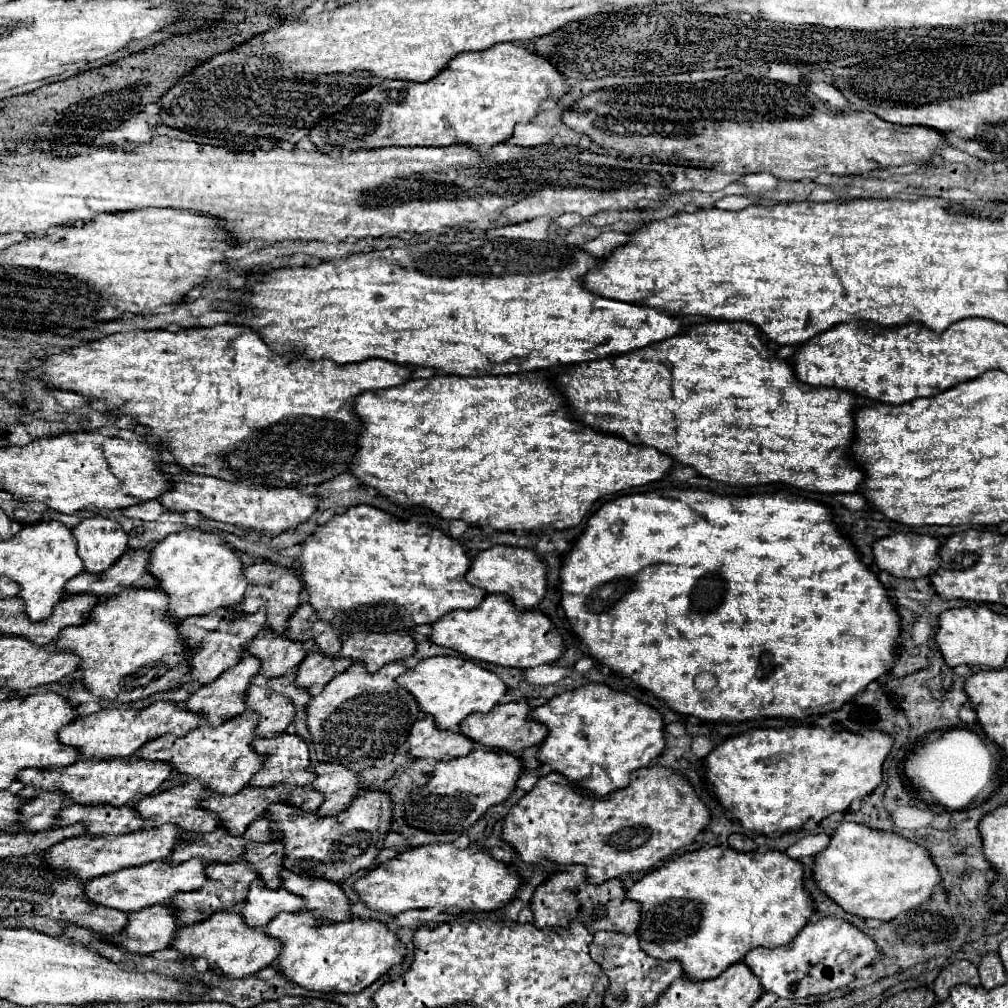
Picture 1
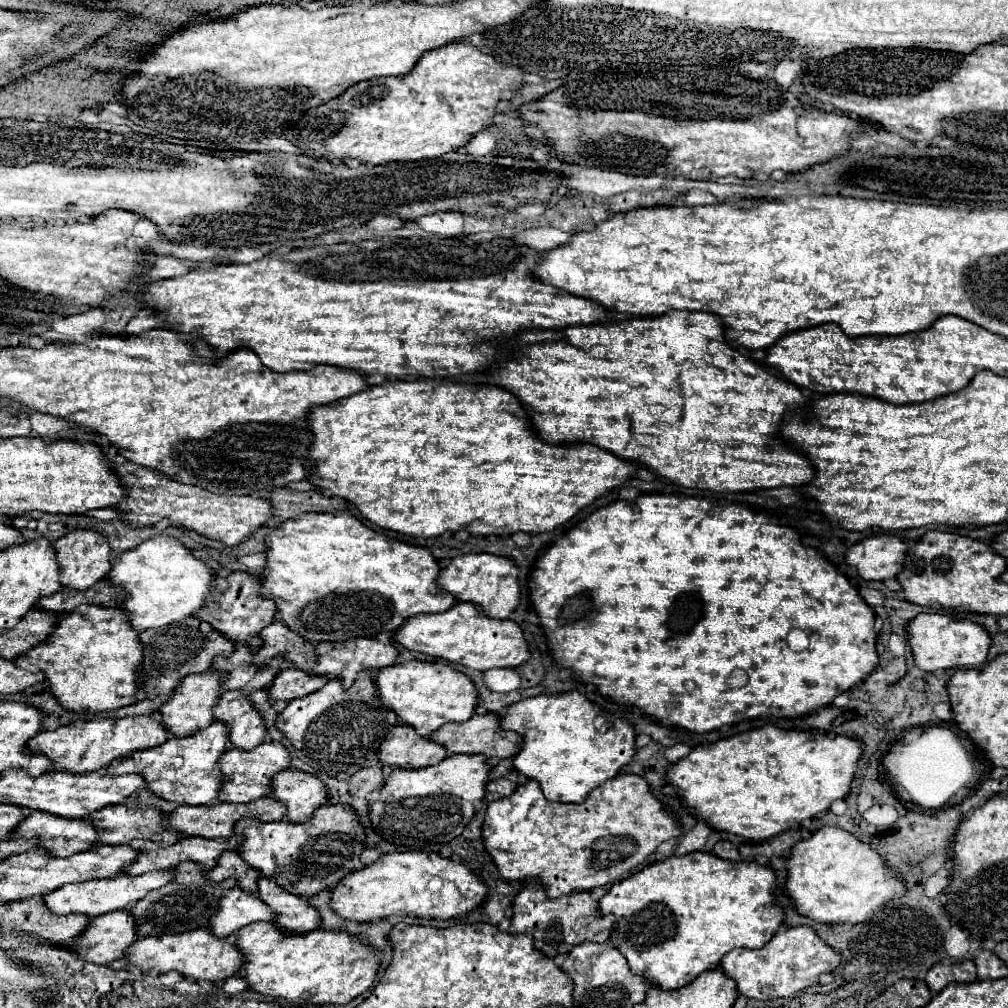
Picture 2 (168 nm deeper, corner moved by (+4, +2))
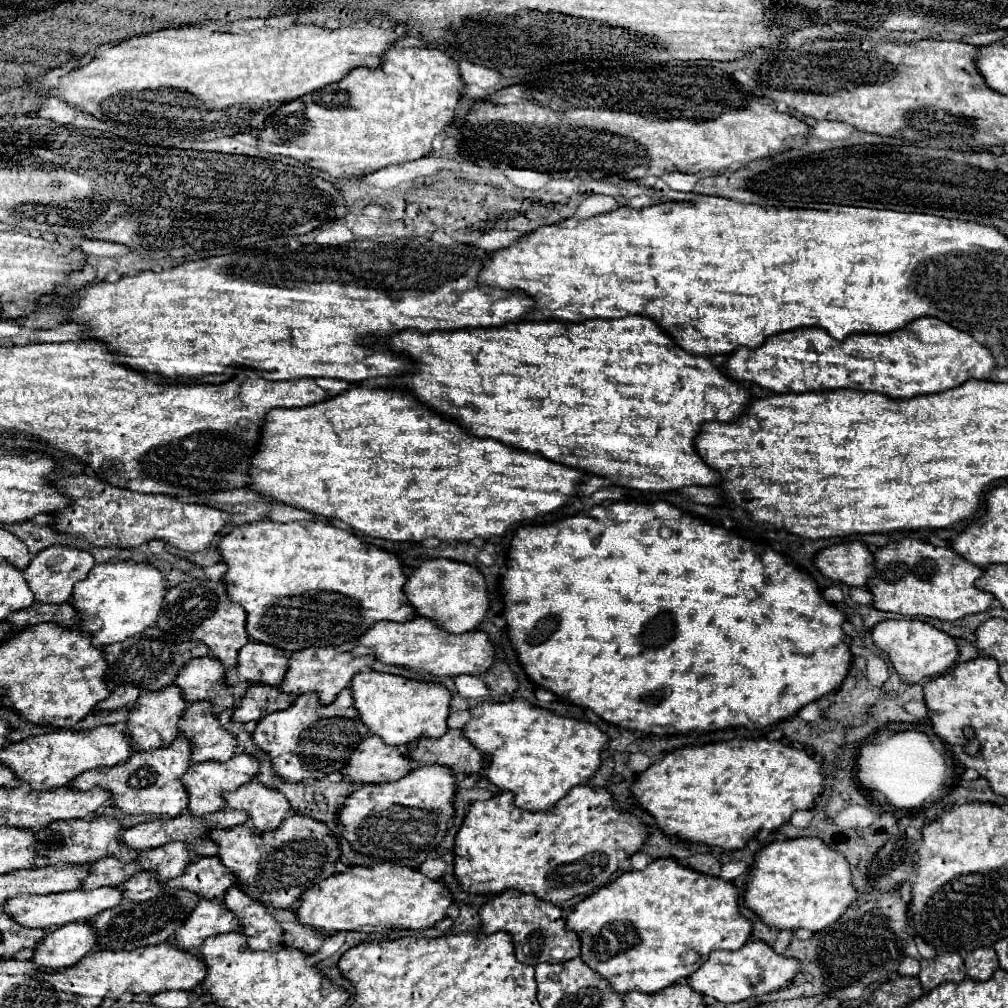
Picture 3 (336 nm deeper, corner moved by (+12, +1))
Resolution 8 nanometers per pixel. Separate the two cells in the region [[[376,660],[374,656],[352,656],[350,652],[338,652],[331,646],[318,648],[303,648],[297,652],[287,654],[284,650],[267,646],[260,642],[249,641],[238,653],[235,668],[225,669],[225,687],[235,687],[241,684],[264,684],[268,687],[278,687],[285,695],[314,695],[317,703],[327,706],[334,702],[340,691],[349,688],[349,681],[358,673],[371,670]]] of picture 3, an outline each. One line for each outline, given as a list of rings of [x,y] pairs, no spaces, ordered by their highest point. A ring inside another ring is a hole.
[[[249,641],[238,653],[235,668],[225,669],[225,687],[241,684],[264,684],[278,687],[288,668],[289,657],[284,650]]]
[[[331,646],[303,648],[288,654],[288,657],[288,668],[285,669],[278,690],[285,692],[285,695],[293,695],[294,698],[312,694],[322,706],[334,702],[340,691],[349,688],[349,681],[353,676],[371,670],[372,664],[376,661],[374,656],[355,657],[350,652],[338,652]]]

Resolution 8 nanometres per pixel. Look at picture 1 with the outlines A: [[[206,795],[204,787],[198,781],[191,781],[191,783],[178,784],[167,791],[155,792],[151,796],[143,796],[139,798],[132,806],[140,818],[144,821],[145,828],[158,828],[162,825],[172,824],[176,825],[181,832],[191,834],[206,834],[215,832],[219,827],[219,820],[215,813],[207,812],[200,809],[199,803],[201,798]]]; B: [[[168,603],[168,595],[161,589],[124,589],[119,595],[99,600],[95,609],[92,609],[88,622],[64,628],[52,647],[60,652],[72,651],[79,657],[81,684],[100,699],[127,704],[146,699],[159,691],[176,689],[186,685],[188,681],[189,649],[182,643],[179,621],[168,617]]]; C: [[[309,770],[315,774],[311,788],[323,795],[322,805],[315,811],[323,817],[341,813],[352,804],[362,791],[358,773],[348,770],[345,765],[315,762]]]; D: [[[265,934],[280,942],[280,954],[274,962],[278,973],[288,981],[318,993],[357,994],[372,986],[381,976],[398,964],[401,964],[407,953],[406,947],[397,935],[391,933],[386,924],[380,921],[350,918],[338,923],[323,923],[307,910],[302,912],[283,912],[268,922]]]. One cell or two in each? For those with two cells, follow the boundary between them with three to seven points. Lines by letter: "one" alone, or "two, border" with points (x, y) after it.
A: one
B: one
C: one
D: one

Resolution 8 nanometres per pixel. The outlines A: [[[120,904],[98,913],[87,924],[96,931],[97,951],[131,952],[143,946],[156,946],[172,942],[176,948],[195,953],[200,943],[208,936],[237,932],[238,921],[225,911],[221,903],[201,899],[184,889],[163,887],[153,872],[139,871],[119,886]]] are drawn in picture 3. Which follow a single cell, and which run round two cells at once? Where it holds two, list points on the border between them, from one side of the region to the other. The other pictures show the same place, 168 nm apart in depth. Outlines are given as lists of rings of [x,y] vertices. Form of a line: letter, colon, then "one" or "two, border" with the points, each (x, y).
A: two, border (200, 898), (187, 918), (175, 930), (172, 941)

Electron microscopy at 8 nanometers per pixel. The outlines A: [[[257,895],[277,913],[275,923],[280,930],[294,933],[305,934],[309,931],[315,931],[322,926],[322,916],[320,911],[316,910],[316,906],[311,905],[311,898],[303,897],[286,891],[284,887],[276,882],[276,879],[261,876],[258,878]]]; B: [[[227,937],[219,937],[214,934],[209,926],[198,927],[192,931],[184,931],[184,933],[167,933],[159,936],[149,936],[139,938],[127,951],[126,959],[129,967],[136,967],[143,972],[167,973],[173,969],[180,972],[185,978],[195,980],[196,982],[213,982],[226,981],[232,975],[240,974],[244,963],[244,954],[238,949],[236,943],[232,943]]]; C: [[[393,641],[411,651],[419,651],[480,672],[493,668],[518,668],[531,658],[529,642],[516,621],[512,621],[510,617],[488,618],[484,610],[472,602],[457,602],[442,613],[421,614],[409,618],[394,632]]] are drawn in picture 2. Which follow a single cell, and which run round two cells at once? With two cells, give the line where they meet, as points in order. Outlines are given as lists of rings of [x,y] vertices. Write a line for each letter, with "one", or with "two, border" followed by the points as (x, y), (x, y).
A: one
B: one
C: one

